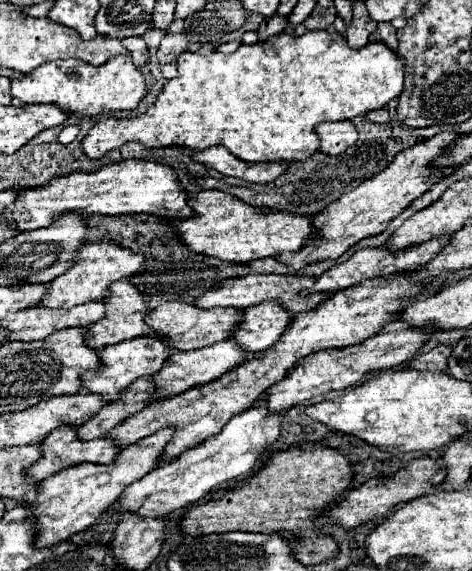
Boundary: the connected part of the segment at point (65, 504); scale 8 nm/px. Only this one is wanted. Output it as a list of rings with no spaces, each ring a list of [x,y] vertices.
[[[173,426],[161,428],[155,434],[127,446],[121,450],[117,460],[109,466],[103,464],[79,464],[73,468],[65,468],[51,478],[43,480],[39,492],[33,500],[35,518],[37,518],[37,546],[53,546],[61,540],[69,540],[73,534],[89,530],[95,522],[101,520],[101,514],[109,510],[123,494],[123,490],[141,480],[145,474],[155,470],[163,460],[163,452],[167,442],[173,438]]]

